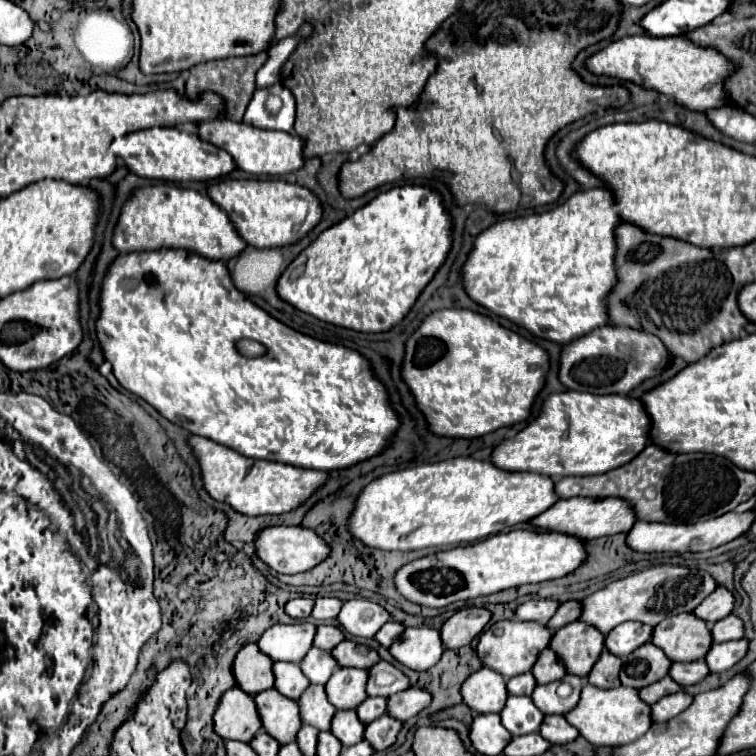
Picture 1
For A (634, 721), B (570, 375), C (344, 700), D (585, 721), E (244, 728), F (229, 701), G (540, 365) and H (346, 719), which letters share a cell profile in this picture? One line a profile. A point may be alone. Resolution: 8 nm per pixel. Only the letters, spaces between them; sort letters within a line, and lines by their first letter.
A D
B
C
E F
G
H

